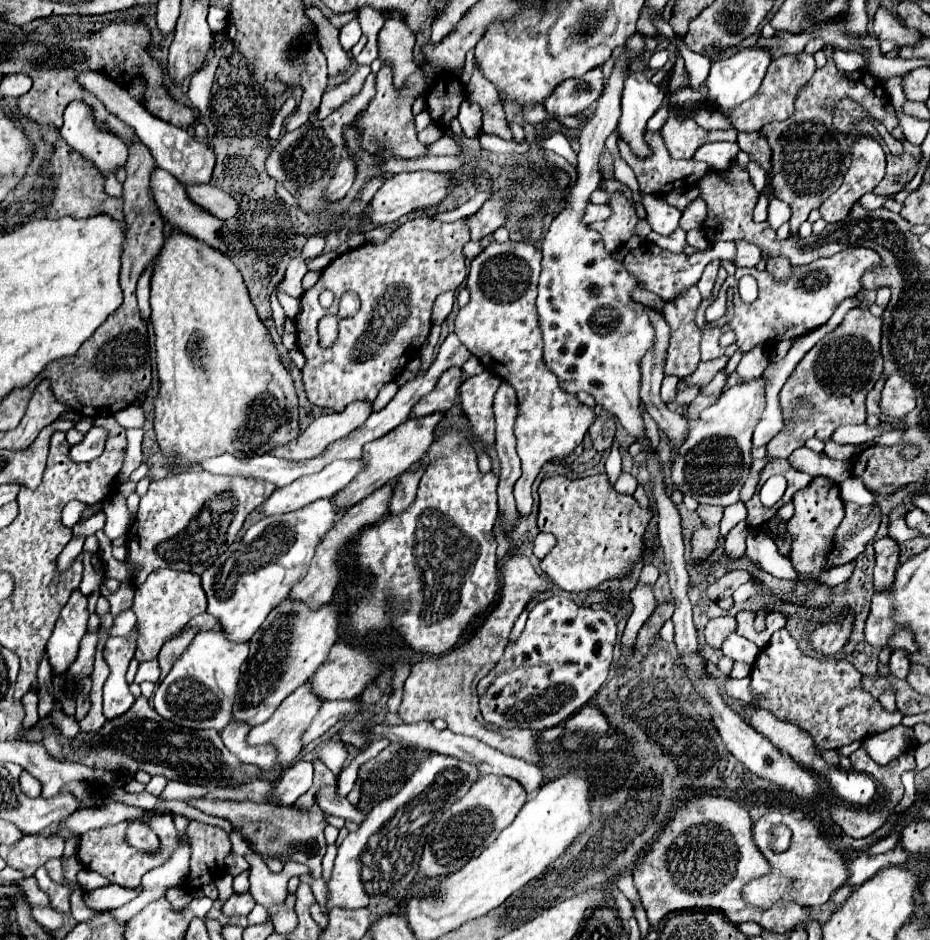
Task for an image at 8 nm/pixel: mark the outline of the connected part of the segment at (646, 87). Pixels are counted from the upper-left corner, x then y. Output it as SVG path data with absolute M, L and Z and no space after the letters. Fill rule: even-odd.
M627 72L625 90L621 100L621 118L617 124L619 140L627 142L631 152L637 158L651 156L649 144L645 142L645 124L647 120L663 106L665 94L659 86L651 84L641 72Z

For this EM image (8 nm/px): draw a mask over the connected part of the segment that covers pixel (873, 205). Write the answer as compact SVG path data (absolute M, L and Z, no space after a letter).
M869 192L869 194L863 194L863 198L859 200L859 204L861 204L863 208L867 208L867 210L877 210L877 208L883 206L883 202L885 202L887 198L893 198L893 196L875 196L873 192Z

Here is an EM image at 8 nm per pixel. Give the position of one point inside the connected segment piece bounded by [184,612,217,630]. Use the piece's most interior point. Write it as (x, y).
(205, 621)

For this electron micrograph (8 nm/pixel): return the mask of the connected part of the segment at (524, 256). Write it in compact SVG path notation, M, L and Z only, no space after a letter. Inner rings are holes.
M493 242L477 258L473 258L465 282L471 300L455 316L455 334L459 336L459 340L469 348L469 352L473 352L479 358L479 362L485 366L487 372L509 382L517 392L519 406L515 420L515 438L517 438L517 454L523 462L523 476L515 484L515 500L521 516L527 516L531 512L533 506L531 484L537 478L541 466L545 462L565 462L565 458L569 458L569 454L583 442L587 430L591 428L597 416L595 410L579 402L575 394L565 392L559 386L559 378L543 362L543 338L541 338L537 306L535 306L539 274L541 274L541 252L535 246L523 242L505 242L505 244Z

